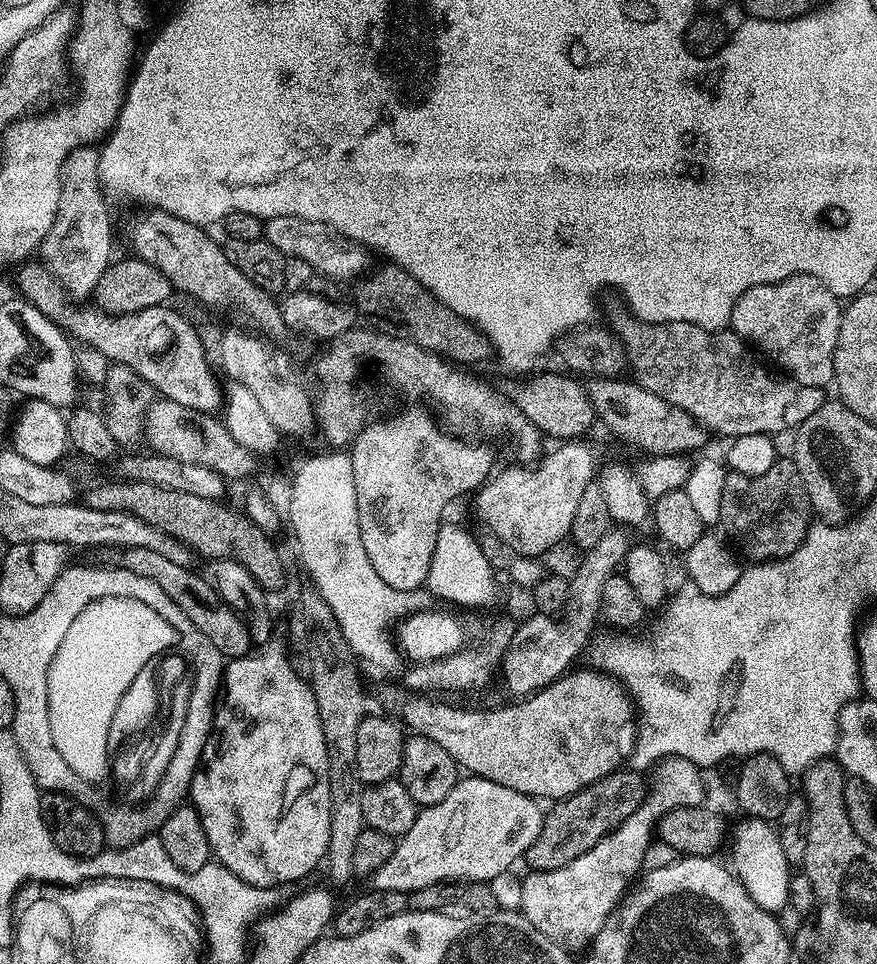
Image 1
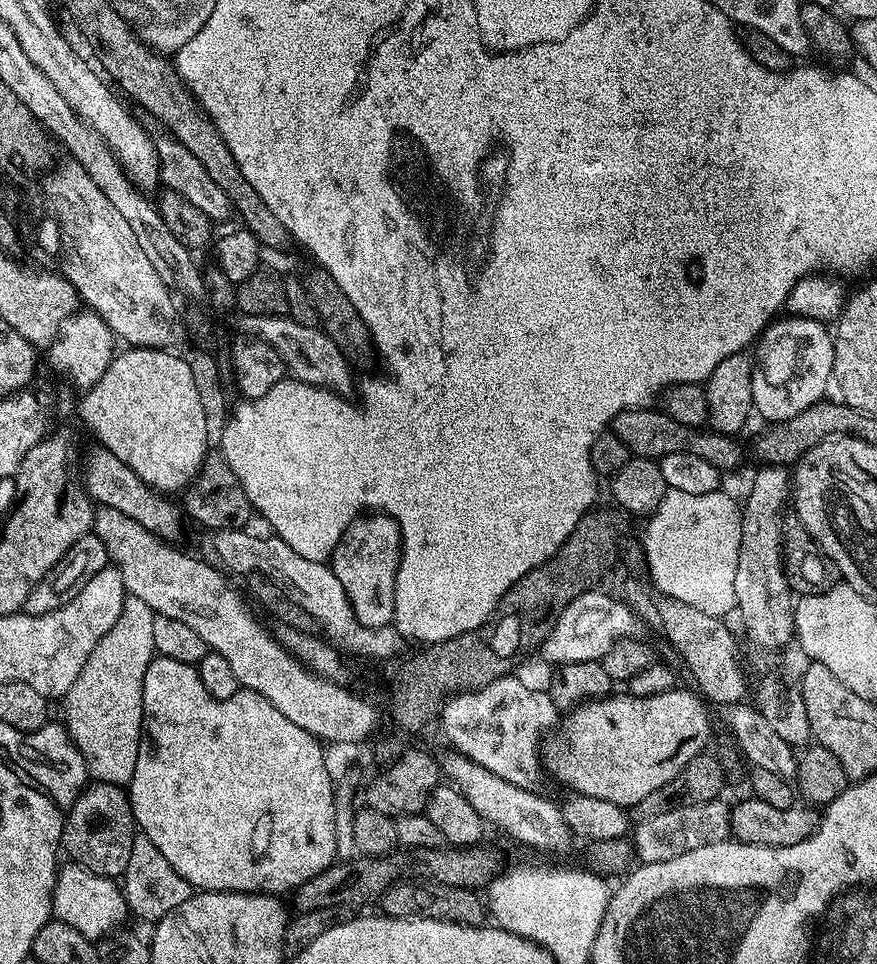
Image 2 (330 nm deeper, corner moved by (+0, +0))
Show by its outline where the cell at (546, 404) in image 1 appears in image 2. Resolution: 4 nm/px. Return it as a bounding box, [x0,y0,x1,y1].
[610,406,744,470]

